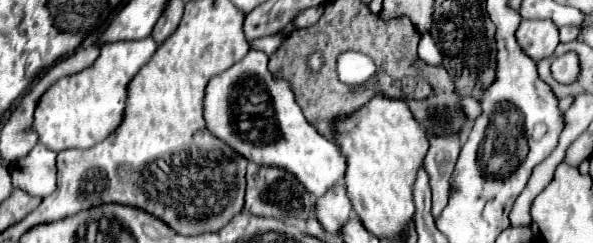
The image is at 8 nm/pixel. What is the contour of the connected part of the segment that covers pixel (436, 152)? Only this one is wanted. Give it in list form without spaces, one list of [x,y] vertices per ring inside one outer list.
[[[449,134],[449,136],[429,136],[429,142],[431,148],[427,152],[423,168],[429,174],[429,186],[433,194],[433,216],[437,218],[447,204],[449,178],[461,152],[461,140],[457,134]]]

